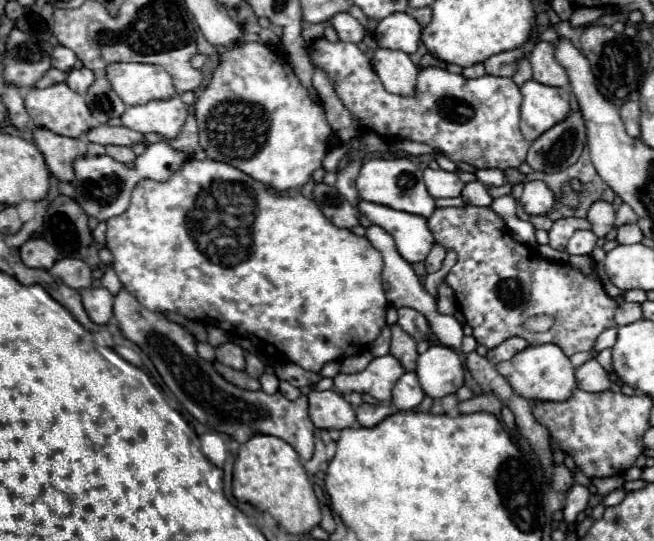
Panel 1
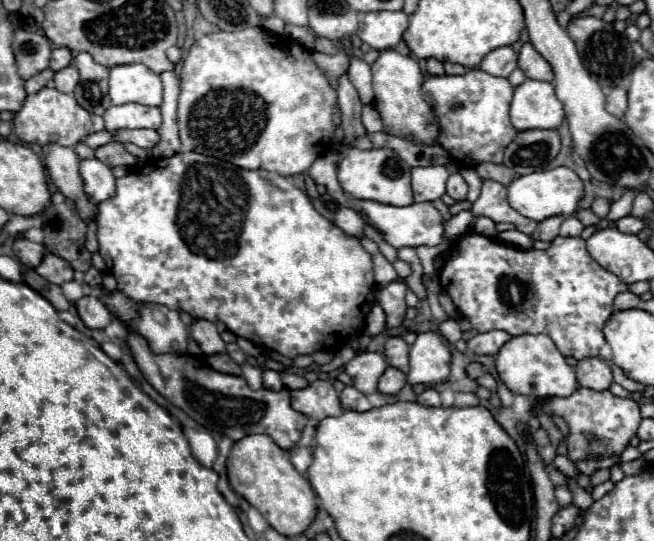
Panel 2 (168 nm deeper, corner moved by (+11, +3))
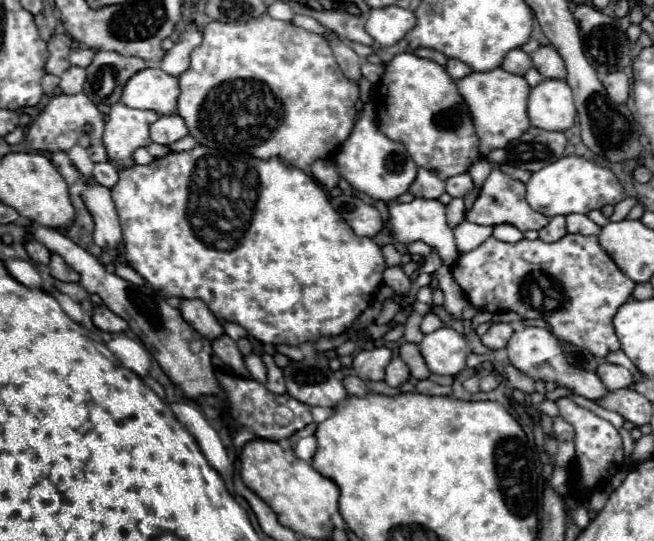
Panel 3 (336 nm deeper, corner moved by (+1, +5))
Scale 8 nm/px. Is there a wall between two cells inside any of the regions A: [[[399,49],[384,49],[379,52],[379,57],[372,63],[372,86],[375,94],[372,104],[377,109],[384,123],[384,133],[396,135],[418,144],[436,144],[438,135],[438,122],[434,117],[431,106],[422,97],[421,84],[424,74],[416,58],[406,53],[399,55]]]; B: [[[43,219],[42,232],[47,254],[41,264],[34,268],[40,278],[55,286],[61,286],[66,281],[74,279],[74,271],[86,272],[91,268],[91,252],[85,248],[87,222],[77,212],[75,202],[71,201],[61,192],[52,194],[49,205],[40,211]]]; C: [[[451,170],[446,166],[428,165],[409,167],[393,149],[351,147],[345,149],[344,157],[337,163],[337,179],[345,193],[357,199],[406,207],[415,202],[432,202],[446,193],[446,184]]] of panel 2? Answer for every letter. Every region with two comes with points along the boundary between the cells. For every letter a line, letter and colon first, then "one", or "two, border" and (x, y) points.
A: one
B: two, border (47, 253), (60, 256), (74, 270)
C: two, border (412, 167), (410, 169), (410, 187), (415, 201)

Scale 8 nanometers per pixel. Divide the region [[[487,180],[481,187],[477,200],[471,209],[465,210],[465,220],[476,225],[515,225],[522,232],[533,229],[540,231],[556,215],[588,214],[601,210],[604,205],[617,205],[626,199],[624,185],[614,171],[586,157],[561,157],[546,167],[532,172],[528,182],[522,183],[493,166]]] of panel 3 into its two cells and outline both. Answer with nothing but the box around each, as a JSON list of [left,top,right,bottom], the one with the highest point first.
[[526,157,626,217],[465,166,549,232]]

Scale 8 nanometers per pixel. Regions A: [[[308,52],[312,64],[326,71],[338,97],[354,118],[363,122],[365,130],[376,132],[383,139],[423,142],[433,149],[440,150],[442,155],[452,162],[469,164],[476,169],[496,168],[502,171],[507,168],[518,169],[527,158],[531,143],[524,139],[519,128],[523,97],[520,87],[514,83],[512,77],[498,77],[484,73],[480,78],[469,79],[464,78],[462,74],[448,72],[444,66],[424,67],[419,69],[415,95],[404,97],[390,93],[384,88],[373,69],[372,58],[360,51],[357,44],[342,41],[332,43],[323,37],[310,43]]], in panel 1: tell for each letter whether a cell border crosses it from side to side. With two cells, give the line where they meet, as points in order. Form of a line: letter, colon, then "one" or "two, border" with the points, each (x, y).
A: one

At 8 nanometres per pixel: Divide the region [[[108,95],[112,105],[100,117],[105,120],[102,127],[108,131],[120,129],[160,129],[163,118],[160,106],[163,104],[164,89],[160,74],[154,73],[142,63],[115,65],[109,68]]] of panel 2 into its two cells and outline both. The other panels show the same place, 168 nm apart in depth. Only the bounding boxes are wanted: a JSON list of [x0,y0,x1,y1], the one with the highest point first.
[[108,63,164,107],[100,103,163,131]]

